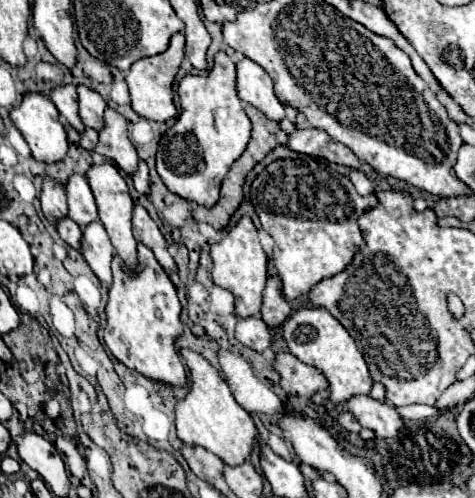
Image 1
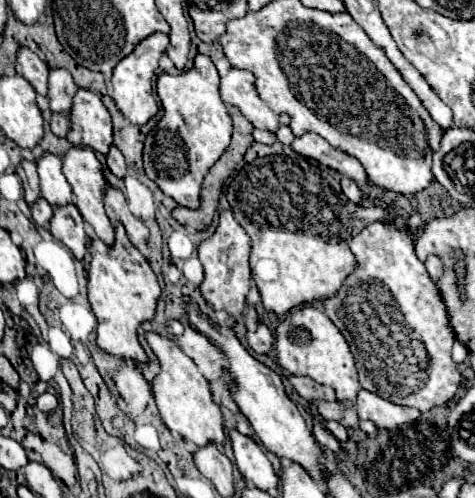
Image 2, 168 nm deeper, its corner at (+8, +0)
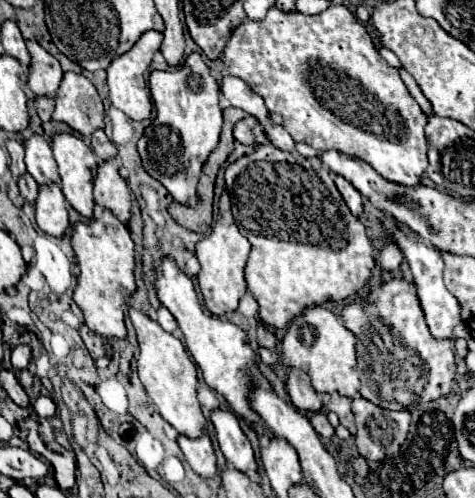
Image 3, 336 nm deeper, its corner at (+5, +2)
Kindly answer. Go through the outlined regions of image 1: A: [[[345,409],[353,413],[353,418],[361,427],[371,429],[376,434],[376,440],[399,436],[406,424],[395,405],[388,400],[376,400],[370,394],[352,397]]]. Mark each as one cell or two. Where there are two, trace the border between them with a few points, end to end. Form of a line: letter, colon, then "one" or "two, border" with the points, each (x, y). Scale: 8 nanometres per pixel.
A: one

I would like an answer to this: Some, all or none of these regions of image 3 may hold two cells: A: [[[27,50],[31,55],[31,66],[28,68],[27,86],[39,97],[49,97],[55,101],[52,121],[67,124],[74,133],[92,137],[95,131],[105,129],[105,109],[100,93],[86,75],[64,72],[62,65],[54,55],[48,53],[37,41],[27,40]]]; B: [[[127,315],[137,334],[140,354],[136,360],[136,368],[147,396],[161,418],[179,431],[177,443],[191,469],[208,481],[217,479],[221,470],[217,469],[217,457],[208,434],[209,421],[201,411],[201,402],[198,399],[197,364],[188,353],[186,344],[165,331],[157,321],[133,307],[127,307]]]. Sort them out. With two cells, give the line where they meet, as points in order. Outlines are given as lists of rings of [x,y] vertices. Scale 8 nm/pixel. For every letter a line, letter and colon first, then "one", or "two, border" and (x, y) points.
A: two, border (65, 72), (59, 85), (54, 98)
B: two, border (180, 434), (190, 437), (207, 434)

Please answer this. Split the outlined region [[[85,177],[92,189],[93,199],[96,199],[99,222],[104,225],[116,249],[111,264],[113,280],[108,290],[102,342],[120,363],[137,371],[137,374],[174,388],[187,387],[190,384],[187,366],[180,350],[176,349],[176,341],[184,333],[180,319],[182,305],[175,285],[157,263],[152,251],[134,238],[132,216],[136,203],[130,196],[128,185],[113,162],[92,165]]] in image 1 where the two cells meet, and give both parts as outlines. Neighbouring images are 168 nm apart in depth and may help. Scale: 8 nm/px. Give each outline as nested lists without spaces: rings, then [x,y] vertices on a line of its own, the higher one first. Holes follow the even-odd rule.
[[[104,162],[89,167],[85,175],[89,186],[92,189],[93,199],[96,199],[97,214],[99,222],[104,225],[105,230],[112,241],[112,246],[116,249],[116,254],[128,269],[137,268],[137,245],[139,244],[134,238],[132,216],[135,204],[129,193],[128,185],[122,178],[119,168],[113,162]]]
[[[137,245],[137,268],[130,270],[122,259],[114,254],[111,264],[113,280],[108,290],[106,326],[102,330],[102,342],[109,352],[120,361],[148,377],[155,383],[172,387],[187,387],[189,374],[176,341],[183,336],[182,305],[178,301],[175,285],[156,257],[145,245]]]

